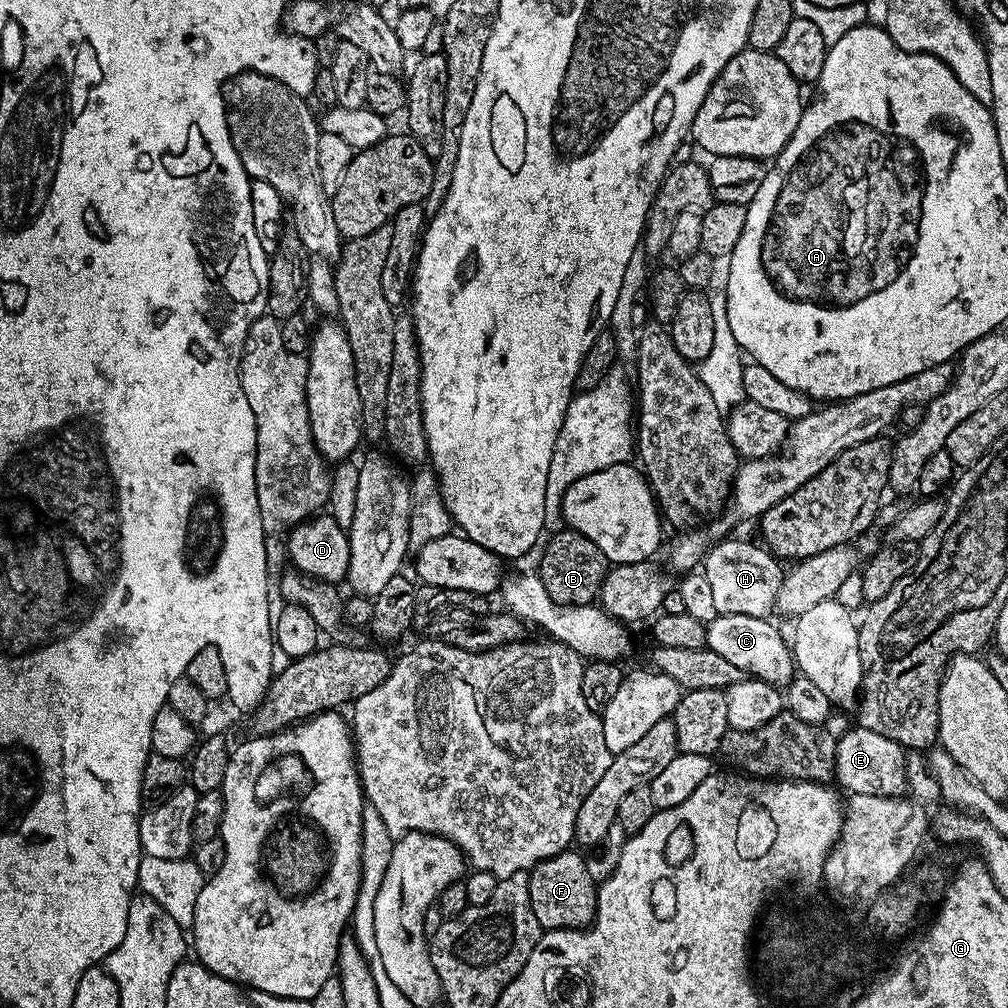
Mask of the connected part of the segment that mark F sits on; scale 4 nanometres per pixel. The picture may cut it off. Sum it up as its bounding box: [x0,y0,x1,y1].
[528,851,598,929]

